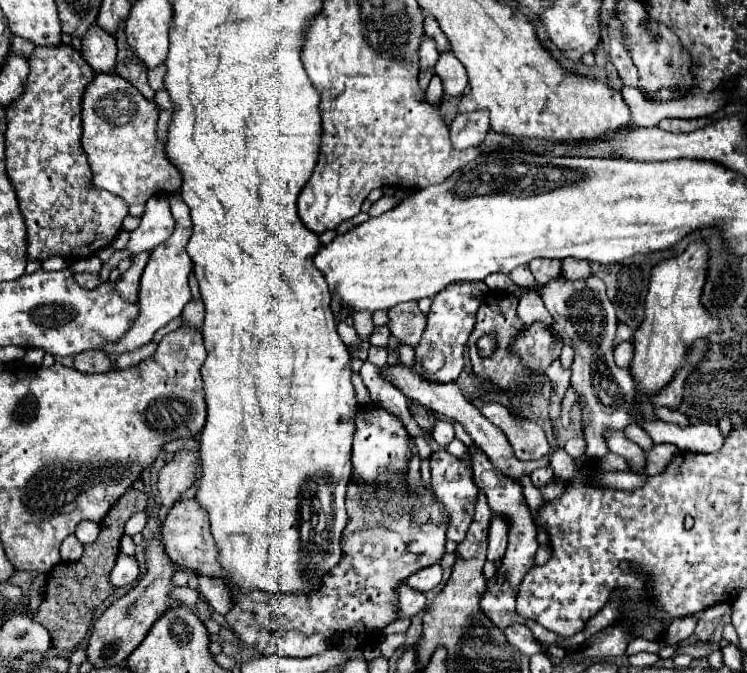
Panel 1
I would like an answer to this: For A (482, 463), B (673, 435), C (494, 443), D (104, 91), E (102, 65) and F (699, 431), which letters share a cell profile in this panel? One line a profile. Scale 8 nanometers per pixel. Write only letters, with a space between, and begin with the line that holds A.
A
B F
C
D
E

